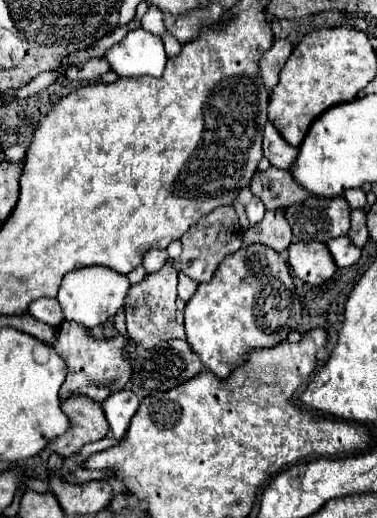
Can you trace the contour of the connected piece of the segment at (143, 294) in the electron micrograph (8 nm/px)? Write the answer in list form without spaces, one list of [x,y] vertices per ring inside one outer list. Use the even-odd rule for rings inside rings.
[[[168,262],[158,272],[148,274],[142,282],[128,290],[128,336],[142,348],[150,350],[162,340],[184,338],[184,326],[176,322],[176,284],[178,270]]]

